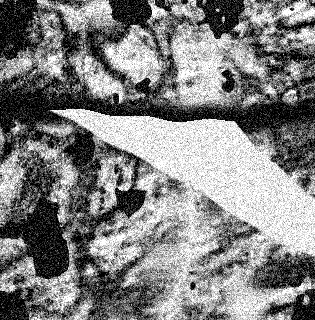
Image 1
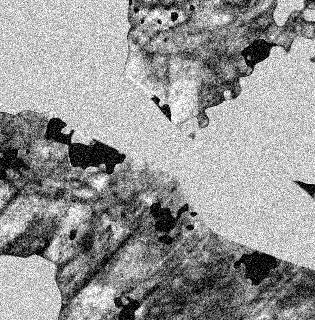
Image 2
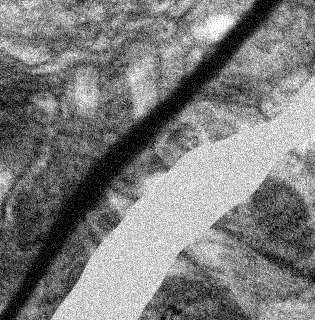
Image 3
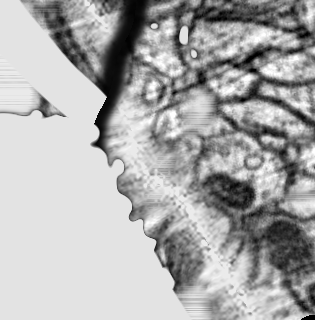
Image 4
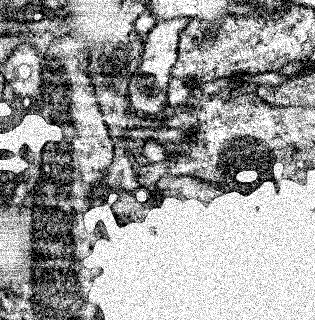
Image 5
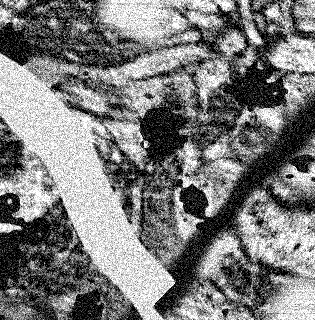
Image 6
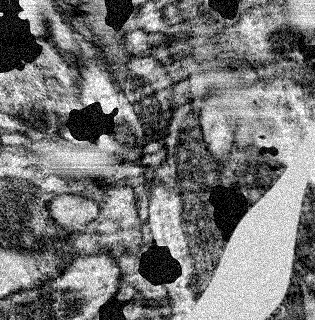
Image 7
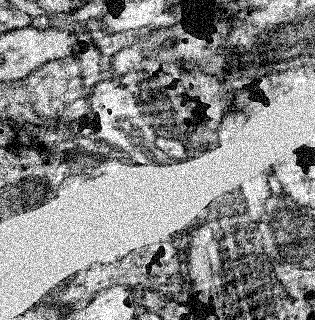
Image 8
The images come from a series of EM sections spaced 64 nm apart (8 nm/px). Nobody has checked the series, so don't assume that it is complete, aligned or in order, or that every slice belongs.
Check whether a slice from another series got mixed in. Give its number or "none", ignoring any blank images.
4

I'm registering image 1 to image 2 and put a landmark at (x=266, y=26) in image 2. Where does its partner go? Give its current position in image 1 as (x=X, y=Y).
(x=257, y=2)

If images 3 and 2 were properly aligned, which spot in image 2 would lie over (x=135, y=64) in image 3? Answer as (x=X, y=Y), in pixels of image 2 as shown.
(x=191, y=101)

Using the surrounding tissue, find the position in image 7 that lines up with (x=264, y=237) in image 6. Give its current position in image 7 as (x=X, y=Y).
(x=48, y=263)

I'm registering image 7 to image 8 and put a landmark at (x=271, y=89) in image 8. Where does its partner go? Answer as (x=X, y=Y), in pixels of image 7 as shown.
(x=265, y=99)

